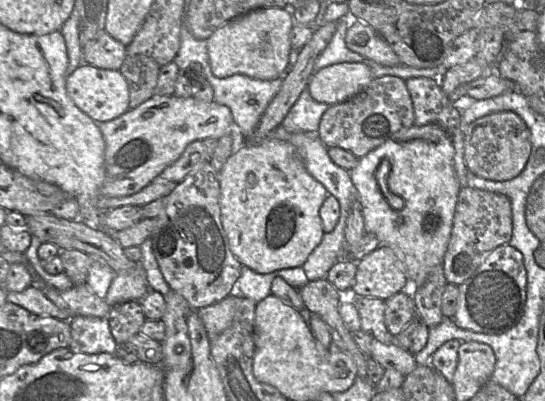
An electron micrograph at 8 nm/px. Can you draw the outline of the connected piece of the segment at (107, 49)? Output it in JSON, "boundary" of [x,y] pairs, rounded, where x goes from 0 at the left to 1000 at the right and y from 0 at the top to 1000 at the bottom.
{"boundary":[[[194,77],[152,117],[152,152],[176,170],[220,175],[231,140],[231,115]]]}

